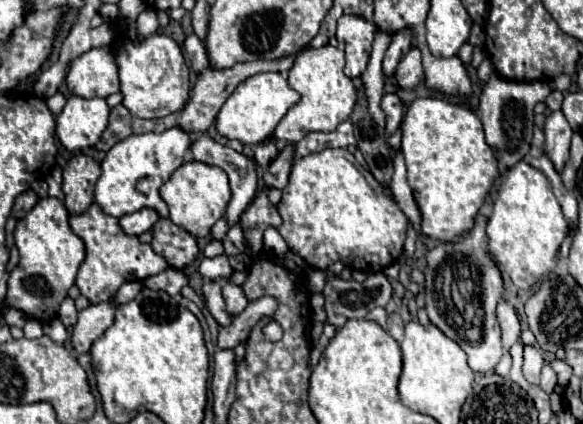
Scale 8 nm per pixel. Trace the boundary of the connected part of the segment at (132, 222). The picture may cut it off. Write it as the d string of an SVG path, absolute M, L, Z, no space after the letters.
M140 209L138 213L130 213L122 217L120 225L126 235L140 235L148 231L154 225L154 221L158 221L158 213L154 209Z

